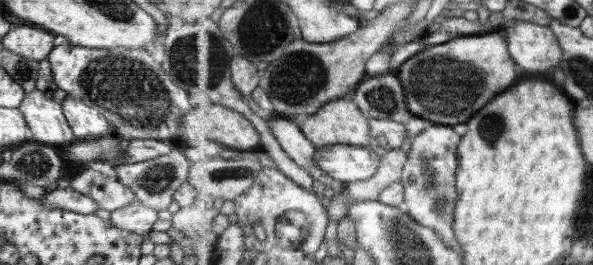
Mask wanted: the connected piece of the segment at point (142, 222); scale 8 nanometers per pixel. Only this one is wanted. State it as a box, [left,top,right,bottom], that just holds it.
[109,201,157,234]

